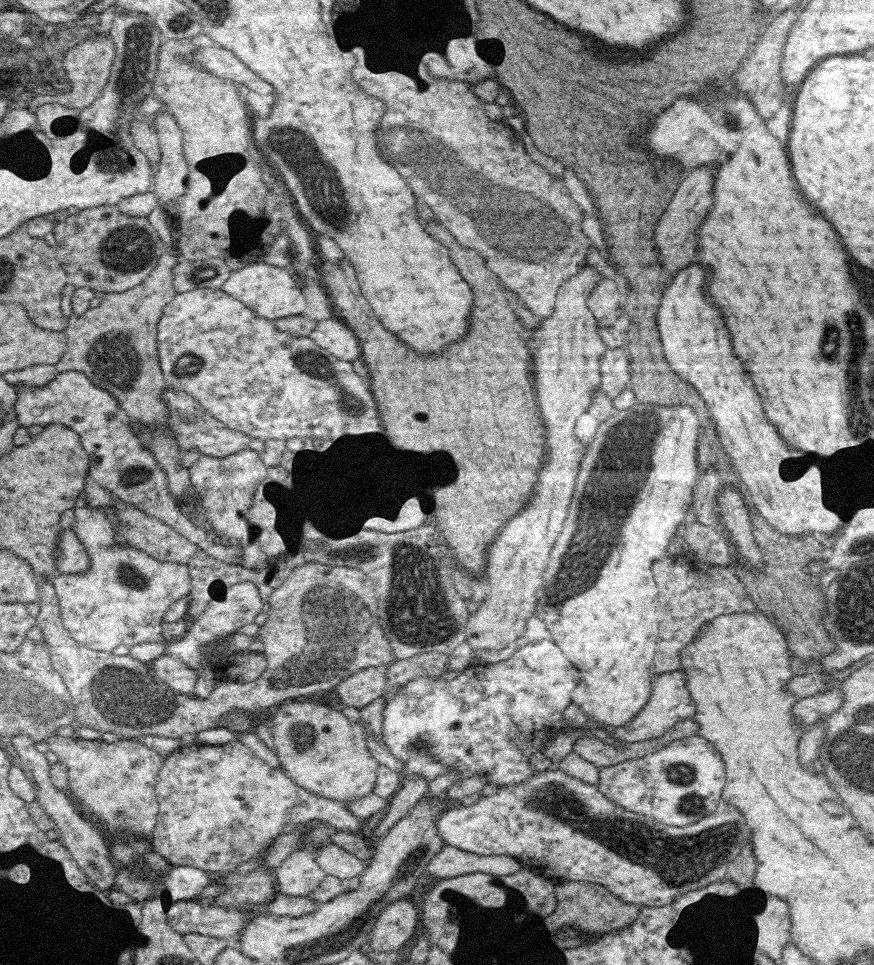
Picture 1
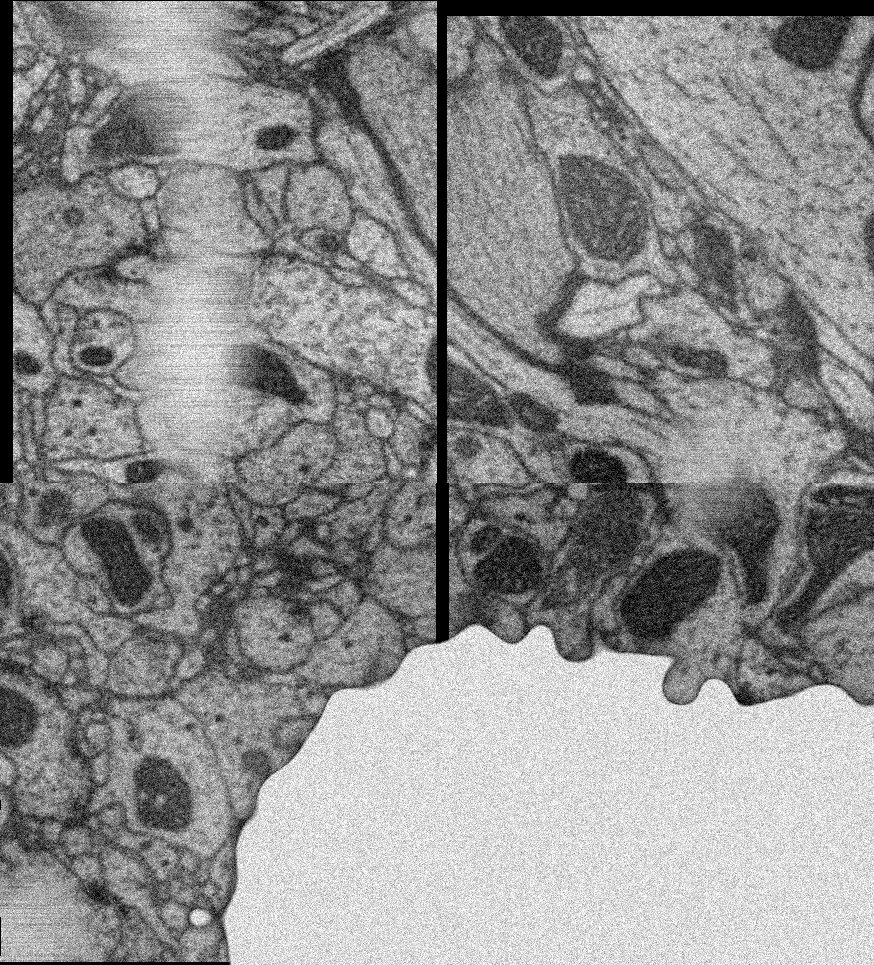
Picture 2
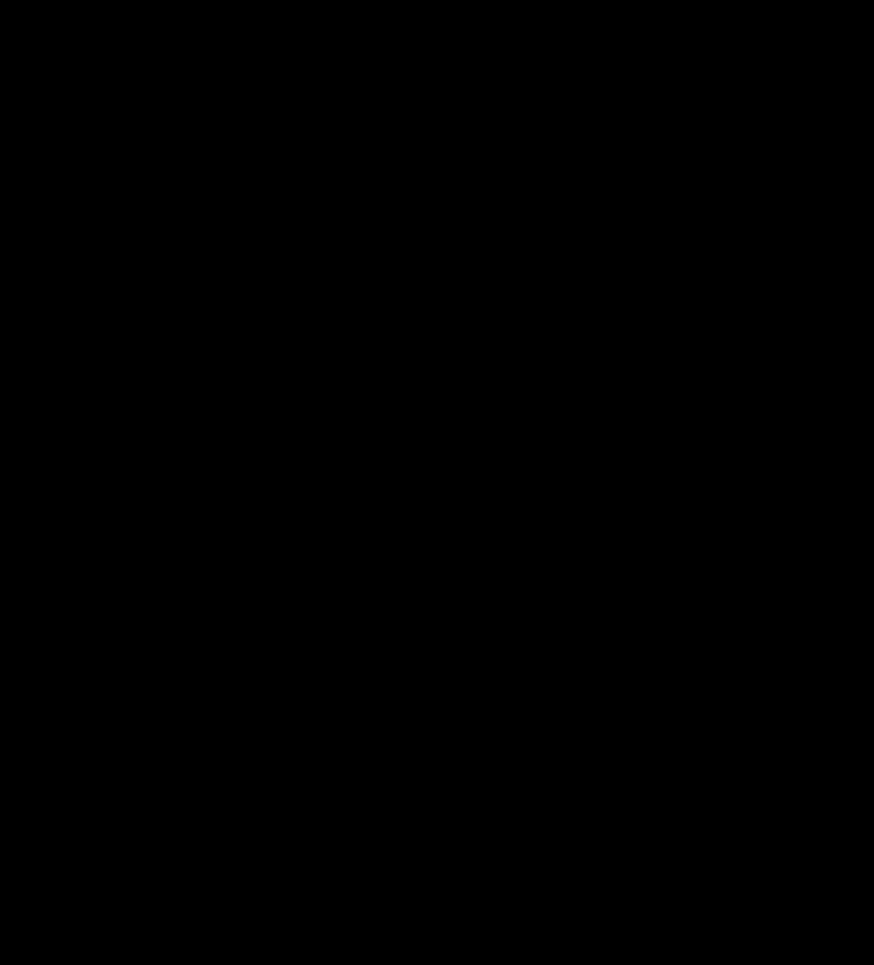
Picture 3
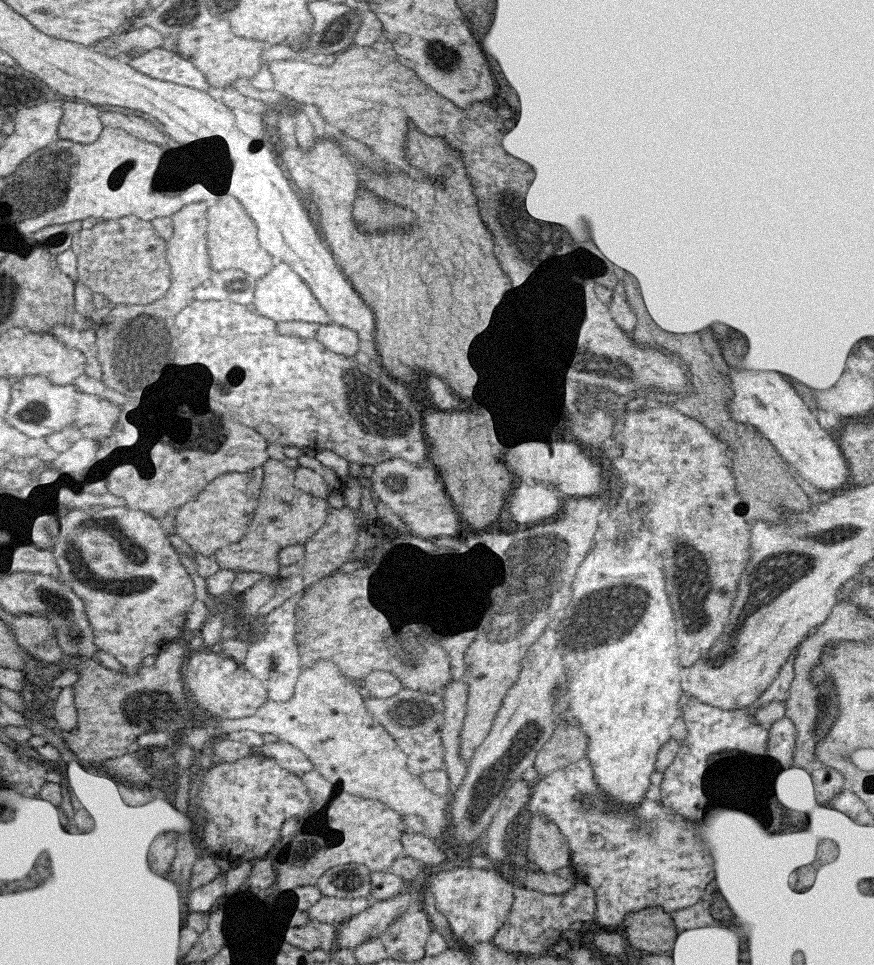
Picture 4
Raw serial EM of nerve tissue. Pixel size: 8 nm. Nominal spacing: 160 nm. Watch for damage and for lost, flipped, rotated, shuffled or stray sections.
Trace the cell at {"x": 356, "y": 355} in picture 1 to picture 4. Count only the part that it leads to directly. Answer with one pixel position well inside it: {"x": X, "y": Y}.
{"x": 342, "y": 340}

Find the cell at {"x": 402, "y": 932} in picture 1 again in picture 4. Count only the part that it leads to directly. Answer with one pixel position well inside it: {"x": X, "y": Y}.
{"x": 406, "y": 939}

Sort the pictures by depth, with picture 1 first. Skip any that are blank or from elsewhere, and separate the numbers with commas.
1, 4, 2

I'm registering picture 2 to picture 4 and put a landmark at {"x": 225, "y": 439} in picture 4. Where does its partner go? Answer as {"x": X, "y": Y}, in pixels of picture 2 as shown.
{"x": 300, "y": 388}

